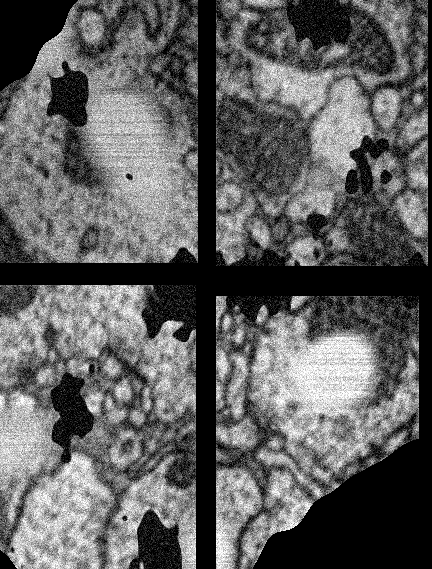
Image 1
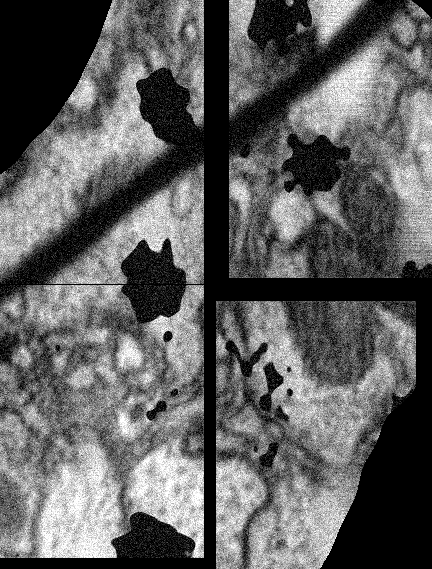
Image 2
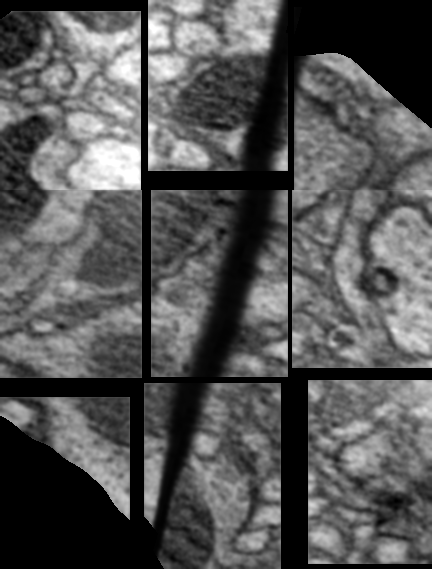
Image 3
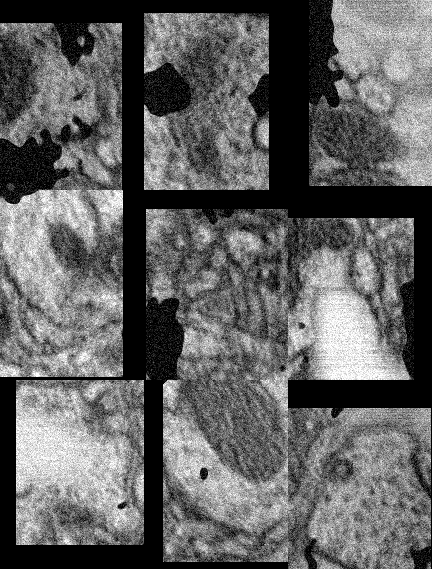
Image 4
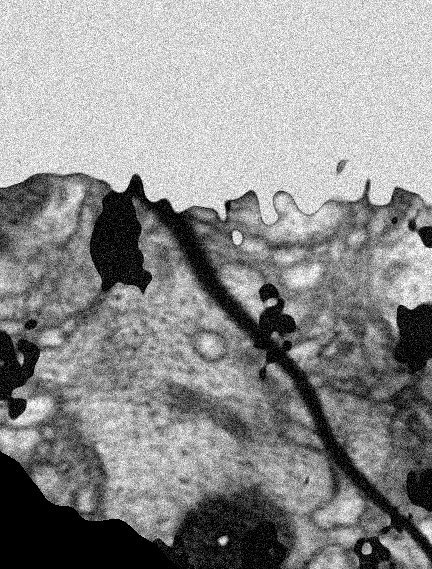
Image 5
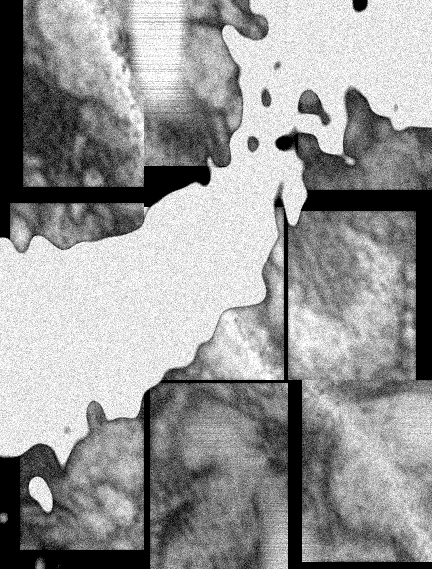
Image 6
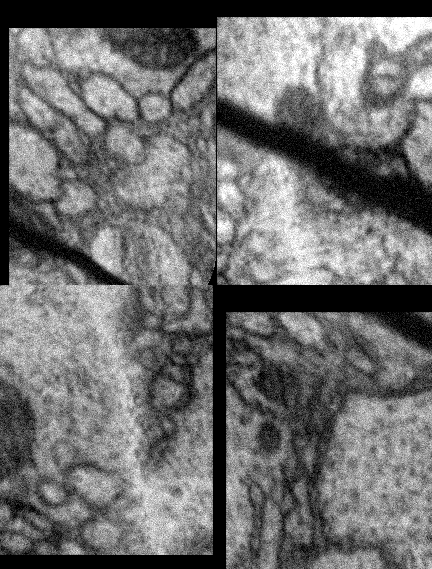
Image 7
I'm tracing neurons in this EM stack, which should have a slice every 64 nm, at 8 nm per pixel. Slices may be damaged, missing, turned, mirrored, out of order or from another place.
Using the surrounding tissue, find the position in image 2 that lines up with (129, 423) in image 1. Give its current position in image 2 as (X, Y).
(140, 388)

